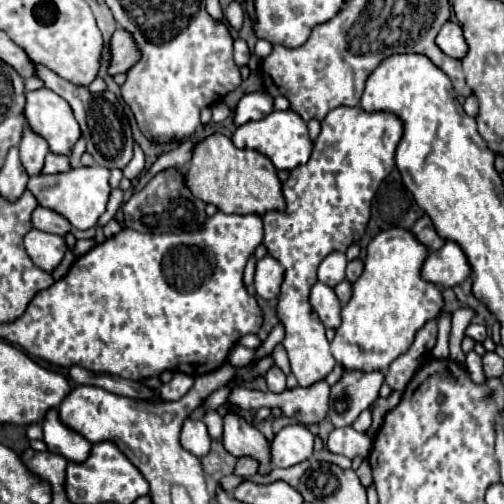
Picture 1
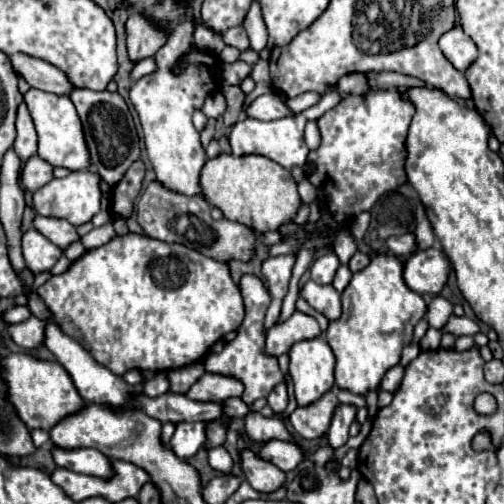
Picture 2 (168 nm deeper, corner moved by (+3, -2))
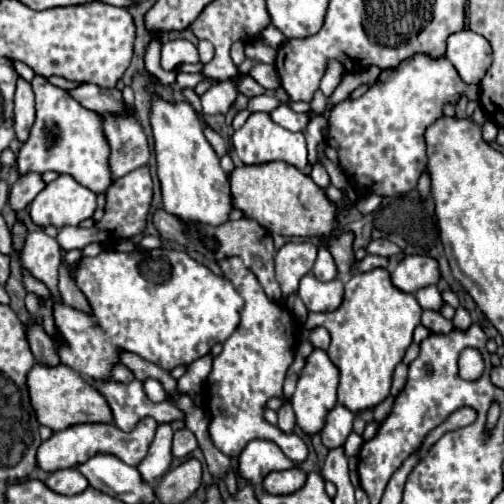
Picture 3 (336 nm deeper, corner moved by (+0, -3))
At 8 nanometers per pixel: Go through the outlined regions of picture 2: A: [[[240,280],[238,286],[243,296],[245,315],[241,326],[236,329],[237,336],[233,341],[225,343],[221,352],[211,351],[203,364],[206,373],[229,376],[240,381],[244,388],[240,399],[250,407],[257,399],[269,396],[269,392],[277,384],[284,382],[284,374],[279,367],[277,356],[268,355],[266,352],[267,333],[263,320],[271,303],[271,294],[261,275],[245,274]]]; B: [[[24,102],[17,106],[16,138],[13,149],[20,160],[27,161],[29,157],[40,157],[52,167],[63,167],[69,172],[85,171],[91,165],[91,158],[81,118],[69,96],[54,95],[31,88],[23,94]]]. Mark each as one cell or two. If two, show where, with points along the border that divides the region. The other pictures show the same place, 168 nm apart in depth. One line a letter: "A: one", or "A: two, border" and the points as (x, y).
A: one
B: two, border (23, 102), (26, 104), (36, 131), (36, 155)

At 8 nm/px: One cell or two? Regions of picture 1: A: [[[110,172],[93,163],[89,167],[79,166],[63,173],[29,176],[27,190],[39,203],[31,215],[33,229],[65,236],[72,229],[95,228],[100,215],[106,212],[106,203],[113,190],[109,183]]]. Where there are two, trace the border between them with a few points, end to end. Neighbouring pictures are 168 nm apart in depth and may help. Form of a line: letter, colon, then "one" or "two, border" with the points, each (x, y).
A: two, border (39, 206), (55, 210), (72, 228)

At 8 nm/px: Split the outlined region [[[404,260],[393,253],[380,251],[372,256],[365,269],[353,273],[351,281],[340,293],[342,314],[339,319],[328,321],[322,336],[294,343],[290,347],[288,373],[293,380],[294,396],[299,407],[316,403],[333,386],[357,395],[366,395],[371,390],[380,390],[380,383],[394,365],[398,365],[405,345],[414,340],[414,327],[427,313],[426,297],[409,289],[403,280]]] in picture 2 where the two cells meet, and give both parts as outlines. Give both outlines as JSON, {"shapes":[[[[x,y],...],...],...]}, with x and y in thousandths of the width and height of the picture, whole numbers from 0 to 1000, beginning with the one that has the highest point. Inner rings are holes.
{"shapes":[[[[754,498],[738,508],[724,534],[700,542],[696,558],[675,581],[679,623],[673,633],[651,637],[651,649],[641,659],[653,688],[665,702],[663,766],[708,784],[726,784],[736,774],[754,774],[754,760],[782,724],[790,724],[804,685],[821,675],[821,649],[847,621],[845,589],[812,573],[800,556],[802,516],[780,502]]],[[[639,667],[583,681],[571,698],[571,740],[581,754],[583,786],[593,808],[609,808],[627,800],[641,784],[663,766],[663,734],[667,722],[665,702]]]]}

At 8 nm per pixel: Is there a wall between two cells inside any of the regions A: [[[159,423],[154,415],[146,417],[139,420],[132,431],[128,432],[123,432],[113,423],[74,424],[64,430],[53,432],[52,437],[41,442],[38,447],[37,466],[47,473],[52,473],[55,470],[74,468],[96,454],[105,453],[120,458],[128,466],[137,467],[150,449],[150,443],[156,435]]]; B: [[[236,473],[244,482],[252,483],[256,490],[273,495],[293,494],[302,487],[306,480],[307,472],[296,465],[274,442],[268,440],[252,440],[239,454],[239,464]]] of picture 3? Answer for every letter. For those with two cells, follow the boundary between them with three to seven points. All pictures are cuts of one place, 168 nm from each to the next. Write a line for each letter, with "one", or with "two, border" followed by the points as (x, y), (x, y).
A: one
B: two, border (297, 466), (271, 471), (261, 482), (260, 489)

